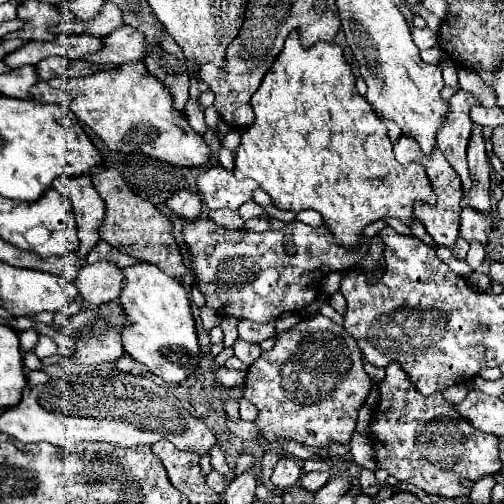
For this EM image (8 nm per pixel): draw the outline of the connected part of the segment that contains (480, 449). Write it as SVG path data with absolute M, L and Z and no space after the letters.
M391 363L385 369L385 377L379 383L379 393L381 397L373 407L373 419L367 433L375 451L377 469L385 469L397 481L409 481L427 493L443 497L469 495L477 479L501 471L499 437L495 437L493 433L481 433L465 417L459 417L455 405L449 403L443 393L437 391L431 397L421 395L399 363Z

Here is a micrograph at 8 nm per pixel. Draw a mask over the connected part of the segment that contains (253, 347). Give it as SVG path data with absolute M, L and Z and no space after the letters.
M239 339L233 345L233 349L235 349L235 357L239 357L245 365L255 363L255 359L259 359L259 355L261 355L261 347L257 343L249 343L249 341L243 341L243 339Z

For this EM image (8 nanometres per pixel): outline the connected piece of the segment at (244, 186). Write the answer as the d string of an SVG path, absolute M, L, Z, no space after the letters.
M215 165L201 171L201 175L197 177L197 189L209 209L239 209L243 203L253 199L253 191L257 189L257 185L251 179L239 181L231 171Z

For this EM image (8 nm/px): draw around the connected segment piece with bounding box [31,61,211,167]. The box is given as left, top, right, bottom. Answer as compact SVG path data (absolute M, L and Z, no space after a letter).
M141 61L97 71L81 79L59 77L39 81L31 93L35 101L65 105L117 153L143 153L177 167L203 167L209 161L211 145L189 125L189 119L175 109L169 89L151 75Z

